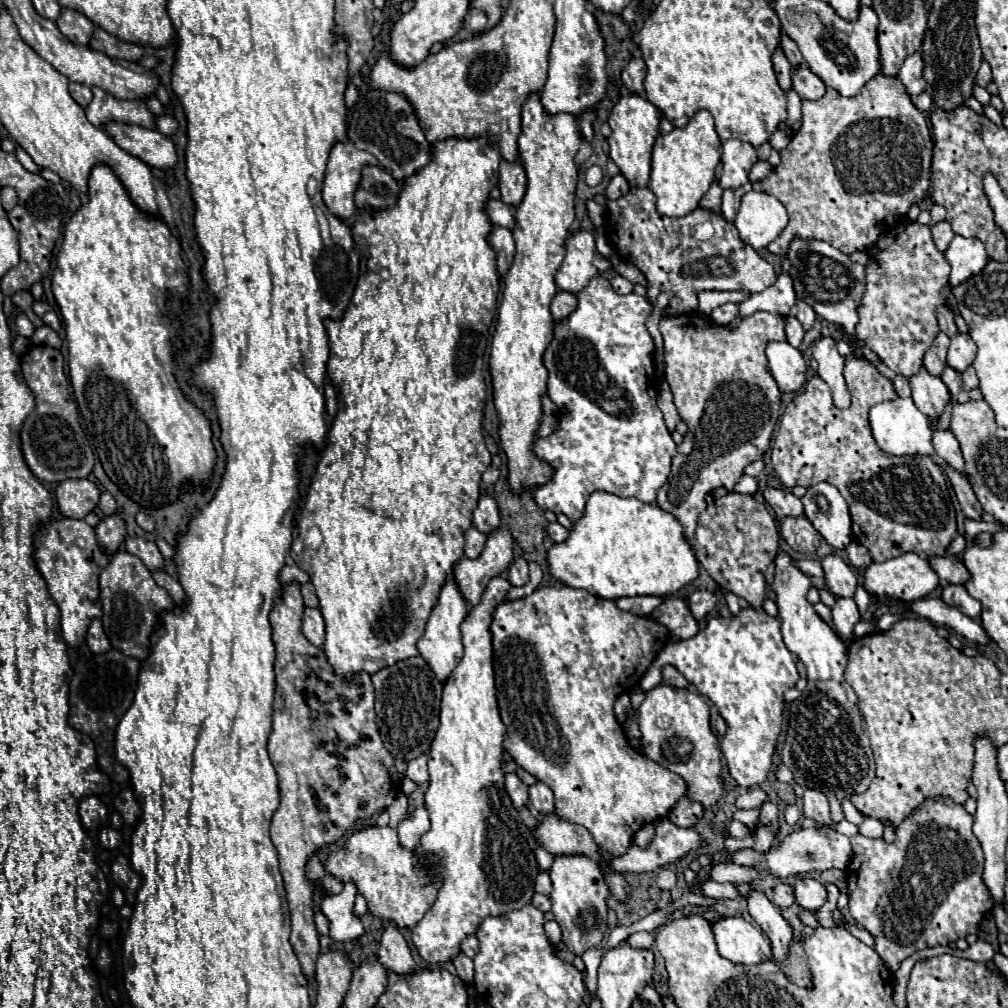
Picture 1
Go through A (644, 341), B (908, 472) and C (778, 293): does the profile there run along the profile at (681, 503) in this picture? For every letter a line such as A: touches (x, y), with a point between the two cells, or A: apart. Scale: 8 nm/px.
A: touches (668, 474)
B: touches (776, 428)
C: touches (764, 311)

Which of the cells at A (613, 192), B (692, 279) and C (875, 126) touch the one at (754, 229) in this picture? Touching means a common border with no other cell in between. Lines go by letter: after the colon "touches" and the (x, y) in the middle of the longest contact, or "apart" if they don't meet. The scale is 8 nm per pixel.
A: apart
B: touches (742, 239)
C: touches (782, 205)

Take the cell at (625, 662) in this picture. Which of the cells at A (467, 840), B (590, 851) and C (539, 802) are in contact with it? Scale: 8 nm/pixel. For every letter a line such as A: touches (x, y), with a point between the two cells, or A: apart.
A: touches (494, 676)
B: touches (586, 829)
C: touches (552, 793)

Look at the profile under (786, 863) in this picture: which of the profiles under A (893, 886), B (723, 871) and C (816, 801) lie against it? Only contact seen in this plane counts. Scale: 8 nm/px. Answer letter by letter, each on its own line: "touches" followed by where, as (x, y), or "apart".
A: touches (851, 853)
B: touches (743, 865)
C: touches (826, 827)

